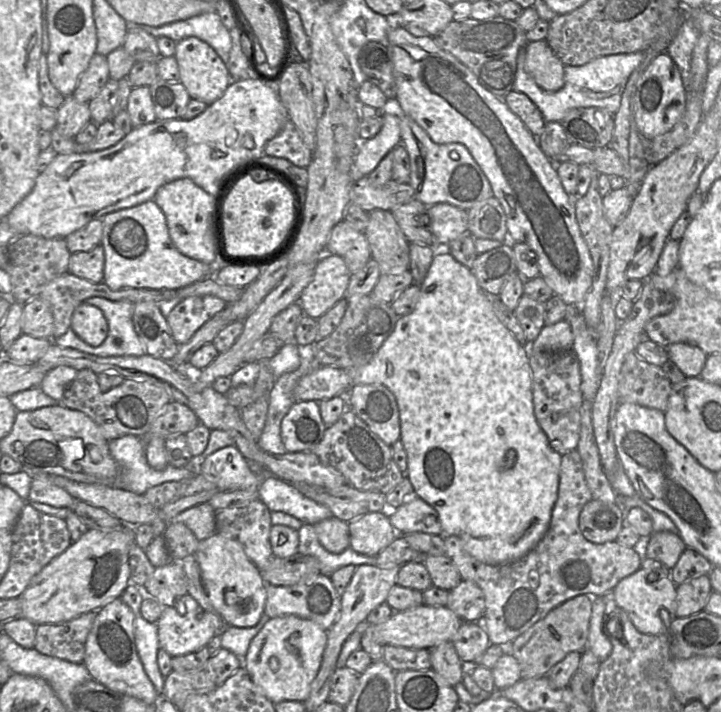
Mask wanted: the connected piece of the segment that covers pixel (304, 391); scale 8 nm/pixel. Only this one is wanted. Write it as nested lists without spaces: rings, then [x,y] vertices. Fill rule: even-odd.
[[[441,252],[433,257],[430,268],[419,288],[419,298],[413,311],[399,317],[393,332],[368,363],[350,369],[320,365],[299,379],[293,391],[293,397],[295,401],[319,402],[337,395],[345,396],[353,386],[360,384],[381,384],[388,388],[396,399],[399,411],[399,440],[407,454],[405,476],[413,486],[413,495],[424,500],[437,512],[442,529],[441,536],[457,536],[462,541],[465,551],[485,564],[501,565],[517,561],[540,542],[549,528],[552,509],[558,497],[562,459],[562,455],[550,446],[546,434],[534,415],[529,344],[527,347],[515,339],[494,313],[490,296],[480,288],[472,271],[455,260],[450,253]]]

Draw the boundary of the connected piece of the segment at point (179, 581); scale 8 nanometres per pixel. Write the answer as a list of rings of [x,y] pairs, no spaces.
[[[172,560],[164,566],[156,567],[147,579],[145,587],[164,607],[173,606],[177,598],[188,594],[181,563]]]

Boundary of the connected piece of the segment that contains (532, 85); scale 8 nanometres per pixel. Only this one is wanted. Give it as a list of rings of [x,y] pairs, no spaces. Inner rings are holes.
[[[526,46],[519,51],[516,79],[513,90],[526,94],[539,108],[546,123],[560,122],[566,114],[575,108],[597,107],[607,110],[613,116],[618,112],[622,94],[630,75],[644,60],[644,51],[629,54],[615,54],[596,58],[583,66],[564,66],[565,84],[556,92],[545,91],[525,70]]]

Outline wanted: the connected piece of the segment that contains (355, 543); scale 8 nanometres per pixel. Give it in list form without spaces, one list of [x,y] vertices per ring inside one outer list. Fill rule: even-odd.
[[[388,511],[371,512],[348,522],[350,547],[359,554],[376,557],[397,535]]]

